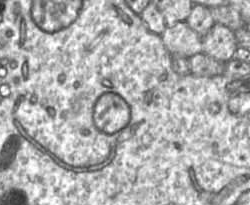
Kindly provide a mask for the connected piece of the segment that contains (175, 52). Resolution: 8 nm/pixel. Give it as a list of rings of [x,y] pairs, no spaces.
[[[186,21],[167,26],[160,36],[172,56],[189,59],[193,55],[203,52],[203,36],[190,28]]]

